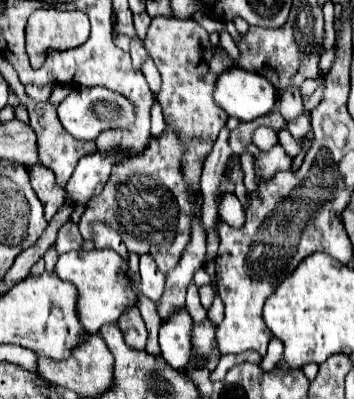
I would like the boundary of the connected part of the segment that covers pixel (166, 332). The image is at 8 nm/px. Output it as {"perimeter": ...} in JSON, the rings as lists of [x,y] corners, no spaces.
{"perimeter":[[[175,308],[171,312],[171,320],[165,320],[159,330],[159,342],[161,342],[161,356],[165,362],[177,370],[187,366],[187,360],[191,358],[191,328],[193,320],[189,310]]]}

